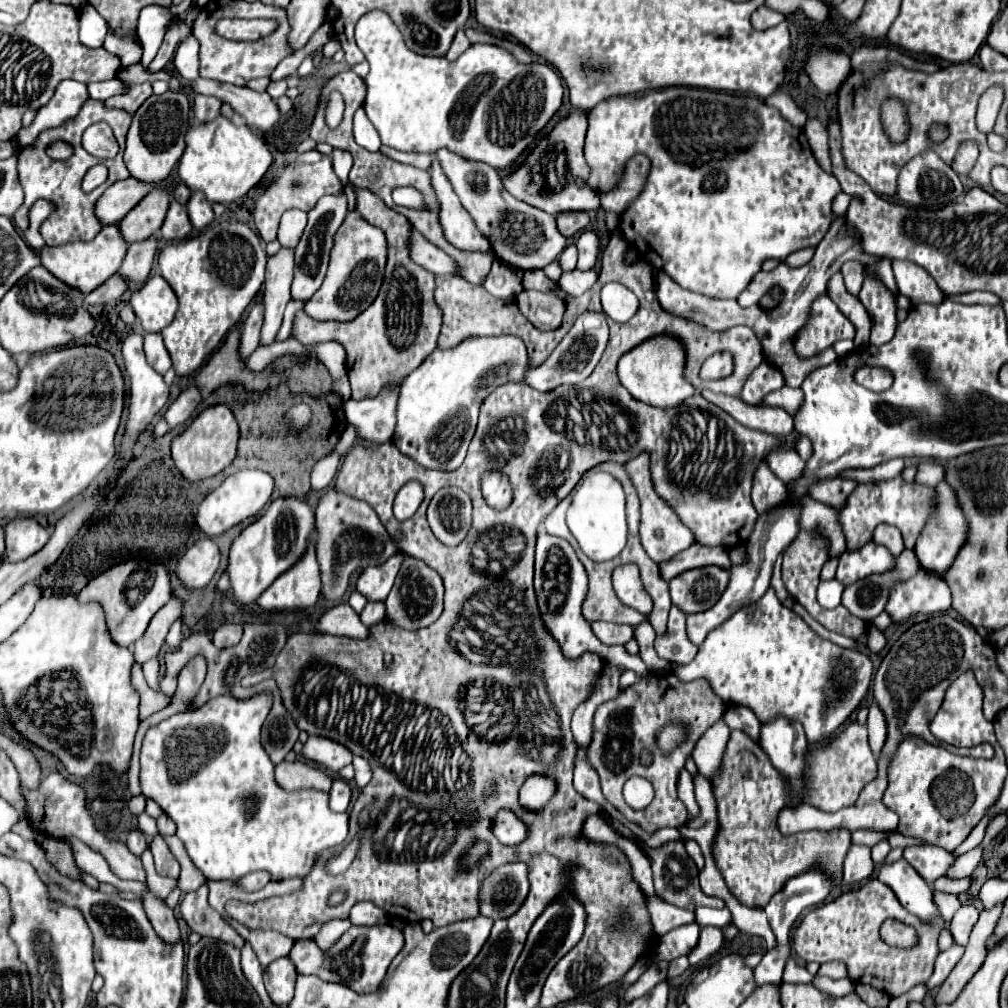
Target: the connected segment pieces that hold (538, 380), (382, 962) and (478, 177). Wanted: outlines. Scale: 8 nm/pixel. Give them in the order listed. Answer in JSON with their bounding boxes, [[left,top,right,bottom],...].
[[393,335,565,471],[289,925,403,993],[437,149,565,271]]

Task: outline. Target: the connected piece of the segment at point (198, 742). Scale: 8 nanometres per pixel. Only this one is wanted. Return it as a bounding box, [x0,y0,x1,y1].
[141,691,349,881]

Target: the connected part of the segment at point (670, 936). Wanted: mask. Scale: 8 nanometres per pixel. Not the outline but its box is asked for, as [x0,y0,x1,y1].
[655,923,699,961]

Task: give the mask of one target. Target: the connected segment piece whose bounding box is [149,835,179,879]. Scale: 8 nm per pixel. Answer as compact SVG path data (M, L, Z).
M161 835L153 837L151 845L149 845L153 857L155 857L155 867L157 867L157 873L159 875L165 875L165 877L179 877L179 863L173 859L169 847L165 845L165 841L161 839Z

